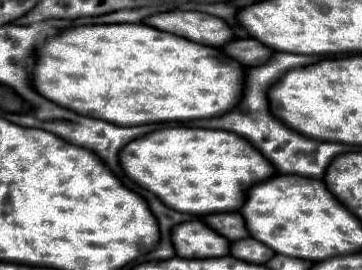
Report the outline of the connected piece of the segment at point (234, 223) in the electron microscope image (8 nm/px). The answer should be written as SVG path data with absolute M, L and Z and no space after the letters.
M215 213L215 217L203 217L203 221L207 221L207 225L211 225L211 229L215 229L217 233L223 233L223 237L227 237L229 241L249 237L241 213Z

